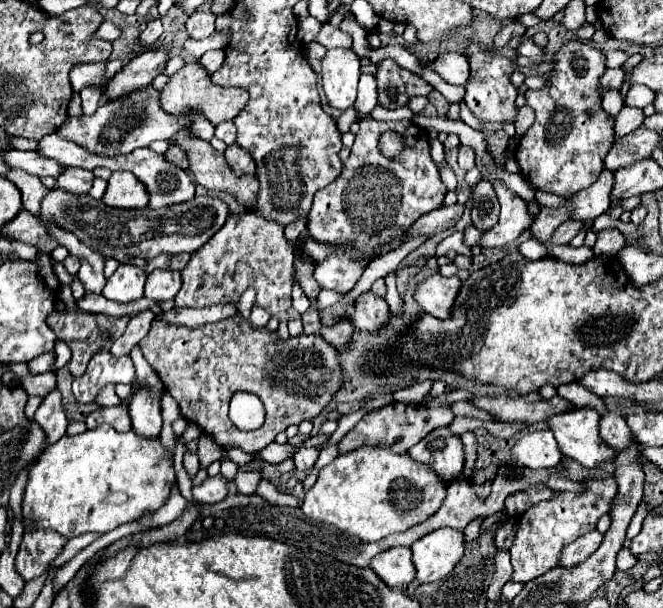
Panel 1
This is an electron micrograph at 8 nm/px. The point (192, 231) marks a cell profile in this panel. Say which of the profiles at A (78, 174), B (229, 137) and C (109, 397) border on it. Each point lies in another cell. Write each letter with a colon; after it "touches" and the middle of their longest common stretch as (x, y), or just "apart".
A: touches (70, 192)
B: apart
C: apart

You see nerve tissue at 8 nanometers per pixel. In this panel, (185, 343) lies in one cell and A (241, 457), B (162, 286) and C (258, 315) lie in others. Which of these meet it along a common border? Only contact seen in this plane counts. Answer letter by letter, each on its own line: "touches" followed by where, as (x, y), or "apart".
A: touches (242, 449)
B: apart
C: touches (253, 327)

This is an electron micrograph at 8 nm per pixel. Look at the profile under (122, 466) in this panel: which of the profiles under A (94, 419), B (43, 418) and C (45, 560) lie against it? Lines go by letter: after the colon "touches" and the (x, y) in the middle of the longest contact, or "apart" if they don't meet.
A: touches (111, 426)
B: touches (56, 440)
C: touches (47, 530)

